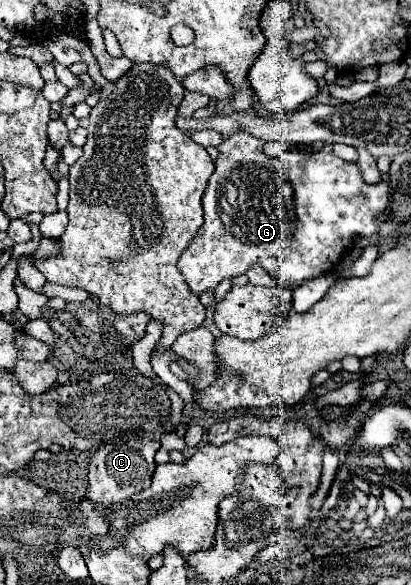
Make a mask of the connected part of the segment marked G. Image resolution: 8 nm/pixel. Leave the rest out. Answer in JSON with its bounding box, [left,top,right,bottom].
[178,132,390,294]

